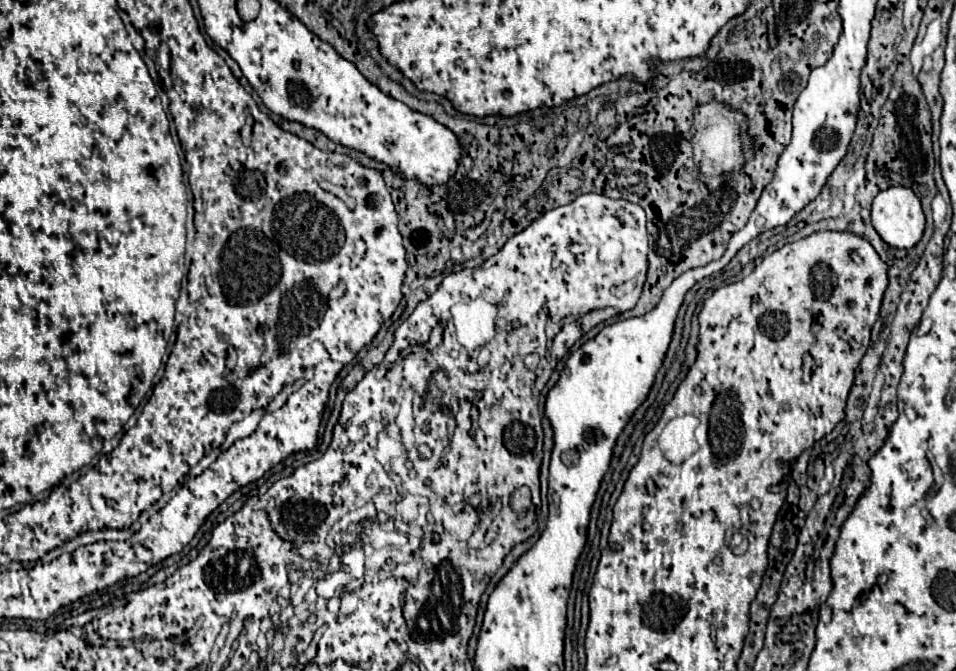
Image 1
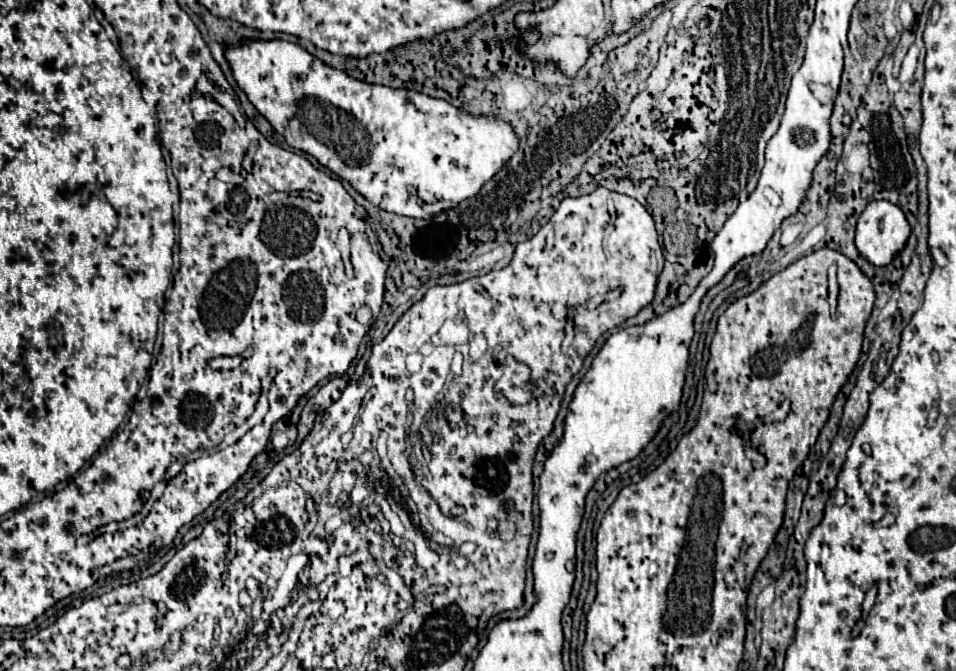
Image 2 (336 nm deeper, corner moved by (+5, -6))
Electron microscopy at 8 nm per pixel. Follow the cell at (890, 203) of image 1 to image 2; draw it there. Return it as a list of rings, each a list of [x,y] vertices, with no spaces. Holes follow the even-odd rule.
[[[888,200],[868,202],[856,224],[856,248],[872,266],[888,266],[894,260],[894,254],[906,246],[908,236],[910,226],[904,212],[896,204],[890,204]]]

